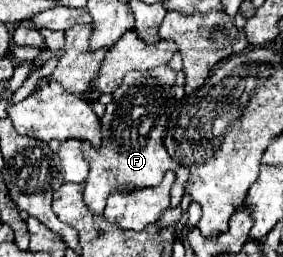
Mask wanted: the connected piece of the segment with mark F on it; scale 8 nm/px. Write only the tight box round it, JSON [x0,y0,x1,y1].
[82,66,176,214]

